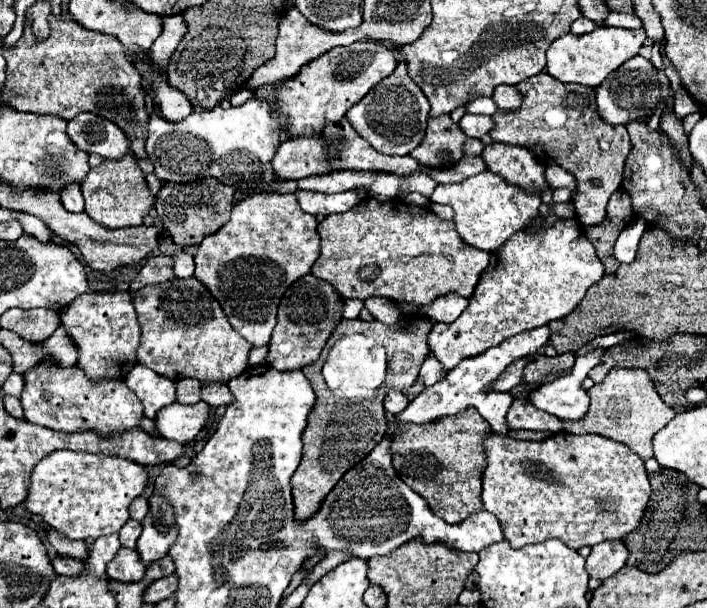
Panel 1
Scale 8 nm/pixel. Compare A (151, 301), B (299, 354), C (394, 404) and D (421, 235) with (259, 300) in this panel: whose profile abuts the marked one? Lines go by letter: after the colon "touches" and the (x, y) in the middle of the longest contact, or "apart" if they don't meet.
A: touches (223, 311)
B: touches (279, 303)
C: apart
D: touches (319, 247)

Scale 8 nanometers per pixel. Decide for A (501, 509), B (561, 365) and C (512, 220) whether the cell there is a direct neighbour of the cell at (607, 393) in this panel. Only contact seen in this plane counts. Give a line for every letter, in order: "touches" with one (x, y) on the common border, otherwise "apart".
A: touches (606, 437)
B: apart
C: apart

